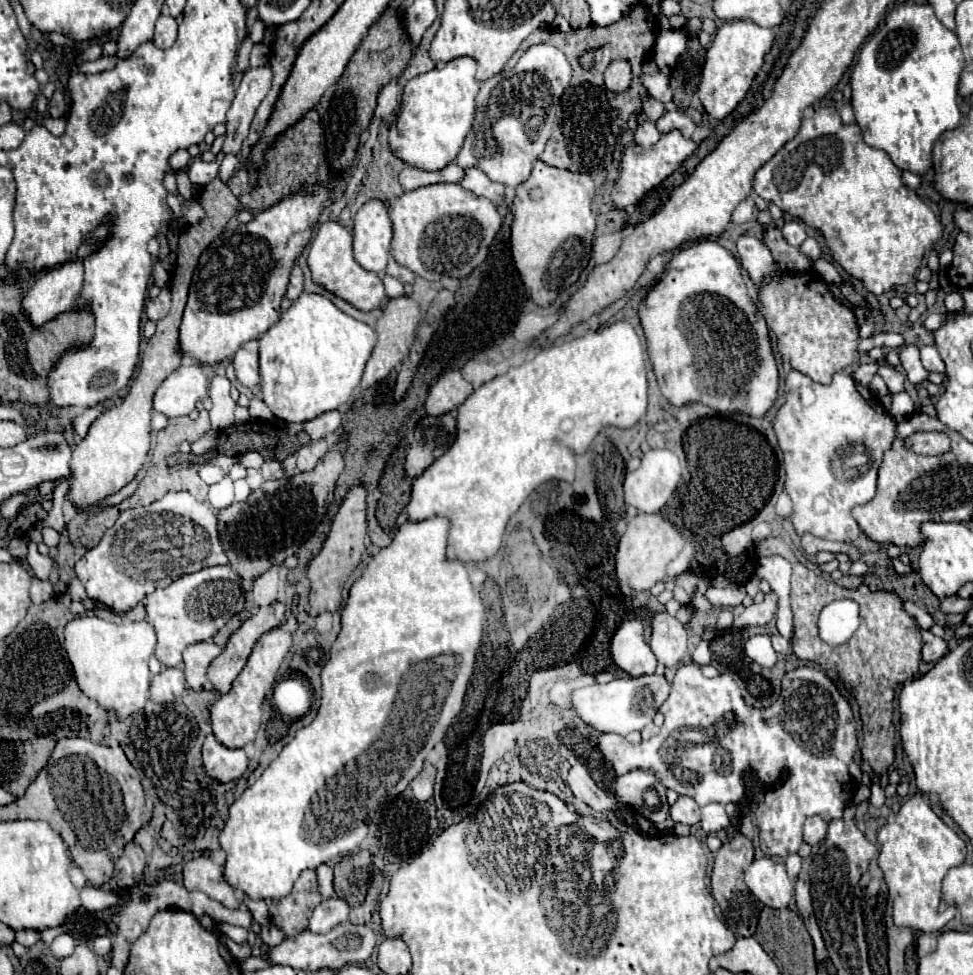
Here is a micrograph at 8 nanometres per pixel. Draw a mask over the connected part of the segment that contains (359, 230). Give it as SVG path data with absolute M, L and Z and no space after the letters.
M369 199L355 215L353 251L361 267L373 273L383 273L391 255L393 227L389 207L381 199Z

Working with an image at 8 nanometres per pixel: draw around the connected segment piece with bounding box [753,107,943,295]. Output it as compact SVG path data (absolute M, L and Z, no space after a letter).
M823 107L815 111L811 119L803 119L797 137L755 173L753 191L765 201L773 201L781 211L799 217L809 227L821 231L833 261L875 295L889 291L893 285L909 283L921 267L925 251L941 237L943 231L935 213L913 189L903 185L901 171L893 165L889 155L869 147L863 141L859 125L845 125L839 111L833 107Z

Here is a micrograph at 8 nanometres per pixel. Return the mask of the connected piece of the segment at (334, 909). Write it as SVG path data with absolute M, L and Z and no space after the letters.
M331 897L325 899L309 917L309 931L315 933L323 933L323 931L331 931L331 927L349 921L349 905L339 897Z

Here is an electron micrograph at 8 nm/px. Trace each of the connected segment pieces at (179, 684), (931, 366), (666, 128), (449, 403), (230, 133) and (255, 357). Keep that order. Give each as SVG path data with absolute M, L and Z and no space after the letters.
M169 667L151 679L151 701L173 703L185 693L185 675L181 667Z
M925 345L921 349L921 361L923 361L923 367L927 371L937 371L937 373L943 373L945 371L945 363L939 357L939 351L933 345Z
M673 109L673 111L667 111L667 113L663 113L659 119L657 119L657 129L661 131L661 133L669 133L671 129L677 129L677 131L681 131L685 137L691 137L693 135L693 131L695 131L695 123L693 123L693 119L689 117L689 115L685 115L683 111L677 111L677 109Z
M459 371L443 373L437 379L437 383L431 387L425 409L429 415L449 413L457 409L471 393L473 393L473 385L467 383Z
M269 65L251 67L243 73L243 79L237 87L237 95L227 111L227 139L223 143L223 153L237 155L241 151L243 139L249 133L249 125L255 117L259 103L271 89L273 71Z
M249 341L249 343L245 343L235 353L235 359L233 359L237 379L245 387L255 387L261 381L261 375L259 375L259 353L257 353L257 349L259 349L257 341Z

